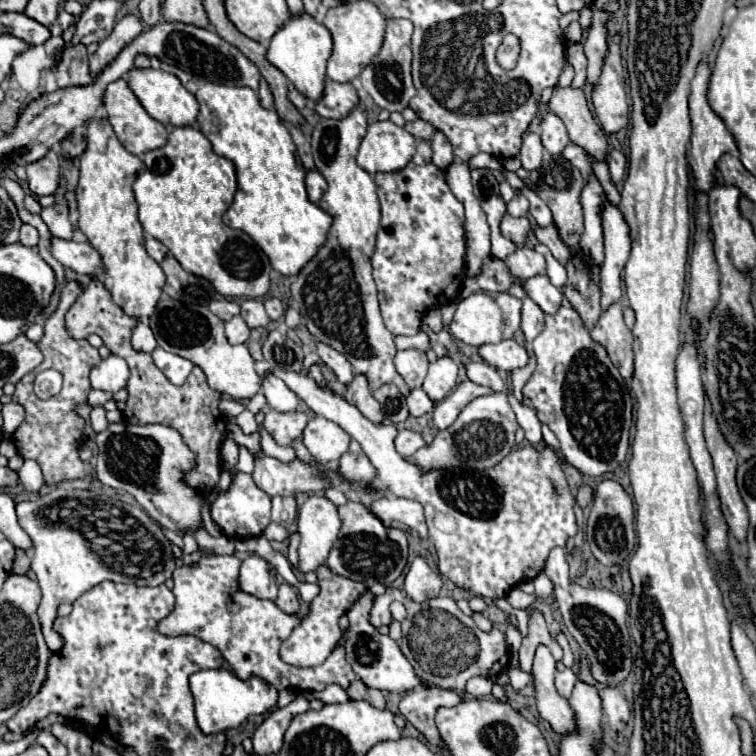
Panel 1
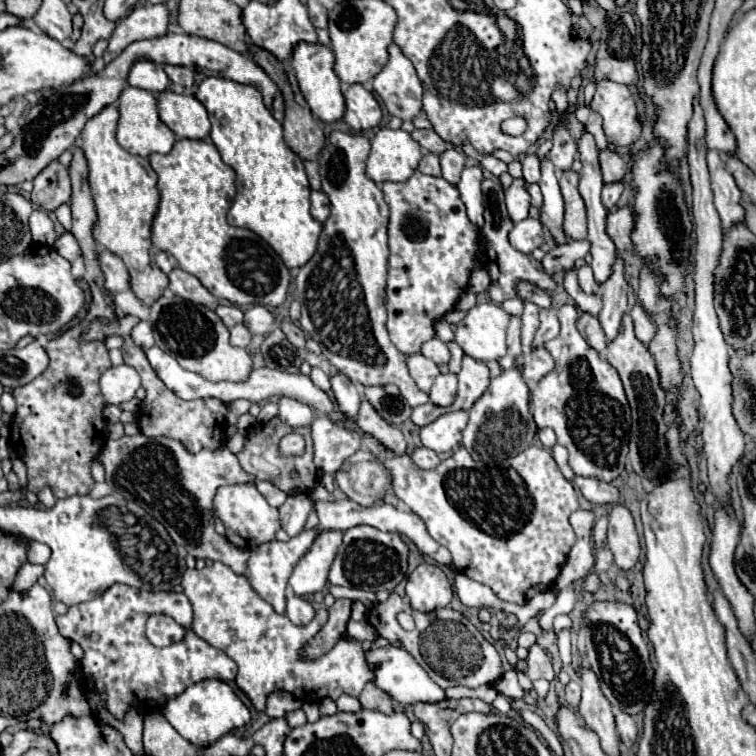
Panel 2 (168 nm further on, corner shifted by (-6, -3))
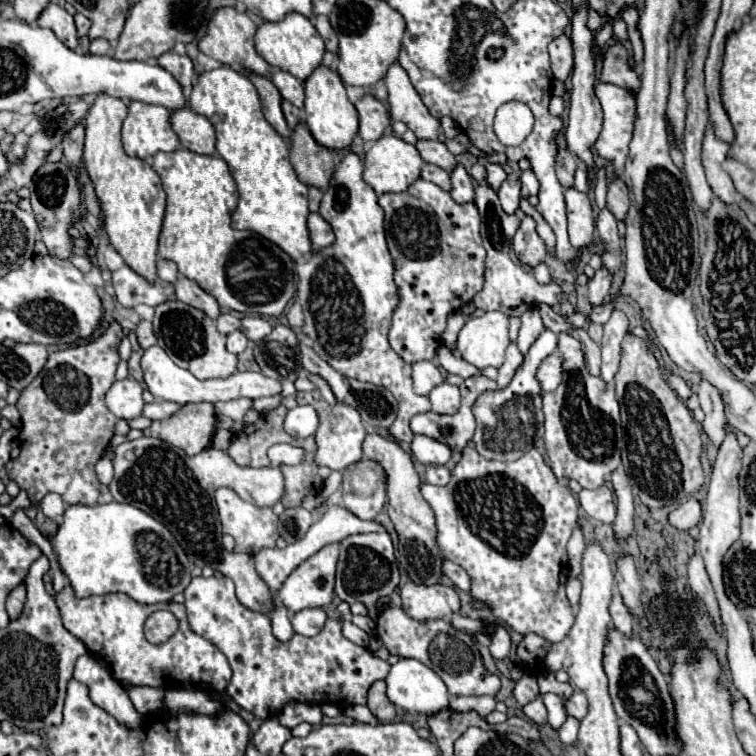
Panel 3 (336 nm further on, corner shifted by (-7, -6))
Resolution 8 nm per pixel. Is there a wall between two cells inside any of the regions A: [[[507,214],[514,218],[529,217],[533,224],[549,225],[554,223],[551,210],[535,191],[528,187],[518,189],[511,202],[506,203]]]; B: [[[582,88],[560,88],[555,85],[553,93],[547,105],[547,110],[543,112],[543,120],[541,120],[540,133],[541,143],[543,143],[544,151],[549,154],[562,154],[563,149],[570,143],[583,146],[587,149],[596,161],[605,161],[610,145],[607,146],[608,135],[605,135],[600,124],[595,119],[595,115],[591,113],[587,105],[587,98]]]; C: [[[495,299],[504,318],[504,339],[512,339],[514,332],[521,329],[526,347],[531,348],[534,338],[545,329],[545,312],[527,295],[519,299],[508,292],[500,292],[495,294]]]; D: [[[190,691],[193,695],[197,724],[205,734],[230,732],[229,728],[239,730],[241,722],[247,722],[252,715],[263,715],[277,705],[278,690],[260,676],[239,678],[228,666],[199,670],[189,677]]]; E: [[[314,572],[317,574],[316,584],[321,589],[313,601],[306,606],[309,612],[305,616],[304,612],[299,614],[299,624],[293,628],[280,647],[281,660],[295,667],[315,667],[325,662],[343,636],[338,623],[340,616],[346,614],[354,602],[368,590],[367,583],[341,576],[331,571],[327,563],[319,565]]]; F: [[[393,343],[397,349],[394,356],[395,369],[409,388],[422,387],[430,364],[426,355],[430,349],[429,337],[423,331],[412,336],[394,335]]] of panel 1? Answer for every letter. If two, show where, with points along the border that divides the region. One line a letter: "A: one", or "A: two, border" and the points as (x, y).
A: two, border (517, 191), (529, 203), (529, 216)
B: two, border (547, 110), (552, 111), (560, 119), (566, 128), (571, 142)
C: two, border (522, 299), (520, 314), (520, 328)
D: one
E: one
F: two, border (397, 351), (406, 348), (425, 351)

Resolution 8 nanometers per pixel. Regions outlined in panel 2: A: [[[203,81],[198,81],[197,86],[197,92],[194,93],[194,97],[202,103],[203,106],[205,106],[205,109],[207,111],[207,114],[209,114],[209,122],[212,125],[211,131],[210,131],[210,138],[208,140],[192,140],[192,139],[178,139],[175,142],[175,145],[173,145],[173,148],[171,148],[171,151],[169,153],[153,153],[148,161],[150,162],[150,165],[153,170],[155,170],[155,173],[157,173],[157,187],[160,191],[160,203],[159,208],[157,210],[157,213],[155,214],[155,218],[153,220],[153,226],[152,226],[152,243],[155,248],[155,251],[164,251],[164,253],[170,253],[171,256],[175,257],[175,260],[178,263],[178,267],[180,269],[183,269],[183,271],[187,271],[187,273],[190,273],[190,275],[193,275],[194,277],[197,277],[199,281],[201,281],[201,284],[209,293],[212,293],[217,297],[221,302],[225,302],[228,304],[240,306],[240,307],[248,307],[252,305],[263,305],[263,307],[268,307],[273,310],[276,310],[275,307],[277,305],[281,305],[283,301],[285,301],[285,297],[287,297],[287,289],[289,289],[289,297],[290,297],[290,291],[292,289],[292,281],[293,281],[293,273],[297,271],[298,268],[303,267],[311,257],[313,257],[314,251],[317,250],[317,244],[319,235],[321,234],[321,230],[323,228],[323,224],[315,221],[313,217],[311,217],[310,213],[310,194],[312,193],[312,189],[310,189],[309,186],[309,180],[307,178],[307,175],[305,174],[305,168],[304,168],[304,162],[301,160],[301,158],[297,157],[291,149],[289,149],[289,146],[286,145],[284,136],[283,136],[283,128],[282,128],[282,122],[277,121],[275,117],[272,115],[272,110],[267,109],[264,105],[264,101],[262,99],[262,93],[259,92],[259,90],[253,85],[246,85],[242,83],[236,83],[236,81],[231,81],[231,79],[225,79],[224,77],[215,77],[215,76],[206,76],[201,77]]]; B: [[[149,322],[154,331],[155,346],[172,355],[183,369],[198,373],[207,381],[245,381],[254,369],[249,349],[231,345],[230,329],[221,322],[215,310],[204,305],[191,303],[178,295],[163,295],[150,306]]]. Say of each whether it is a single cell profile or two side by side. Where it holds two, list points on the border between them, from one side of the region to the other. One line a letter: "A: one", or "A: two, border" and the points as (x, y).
A: two, border (209, 138), (235, 176), (235, 194), (226, 212), (227, 221), (258, 234), (291, 272)
B: one

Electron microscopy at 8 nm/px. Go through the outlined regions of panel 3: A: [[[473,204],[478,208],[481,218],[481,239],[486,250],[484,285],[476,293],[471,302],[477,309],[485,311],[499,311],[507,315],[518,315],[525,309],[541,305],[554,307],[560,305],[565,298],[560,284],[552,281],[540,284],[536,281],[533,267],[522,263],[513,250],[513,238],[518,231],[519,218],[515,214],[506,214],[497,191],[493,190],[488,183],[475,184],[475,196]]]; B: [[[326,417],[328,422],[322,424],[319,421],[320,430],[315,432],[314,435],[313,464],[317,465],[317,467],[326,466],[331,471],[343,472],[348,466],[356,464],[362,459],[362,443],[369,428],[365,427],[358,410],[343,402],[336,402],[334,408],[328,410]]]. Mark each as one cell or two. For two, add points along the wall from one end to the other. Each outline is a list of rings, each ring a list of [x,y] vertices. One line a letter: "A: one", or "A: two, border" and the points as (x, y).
A: one
B: one

